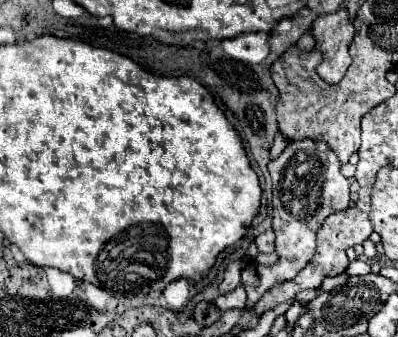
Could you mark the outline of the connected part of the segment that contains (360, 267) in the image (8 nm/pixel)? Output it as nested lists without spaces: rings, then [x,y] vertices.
[[[355,260],[351,262],[345,271],[349,276],[367,275],[371,273],[371,266],[365,262]]]

